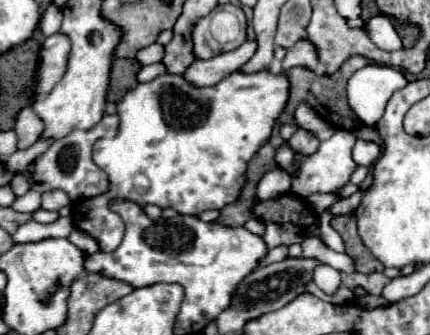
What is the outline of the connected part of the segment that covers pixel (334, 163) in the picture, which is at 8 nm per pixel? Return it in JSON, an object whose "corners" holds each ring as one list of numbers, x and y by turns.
{"corners":[[338,130,332,134,332,138,322,140,318,150,300,162,298,174,292,176,292,192,300,194,300,196,310,196,316,192,332,192,332,190,342,188,344,184,348,184,350,174,356,170,356,162,352,160,354,142,356,142,356,136,352,132,344,132,344,130]]}

